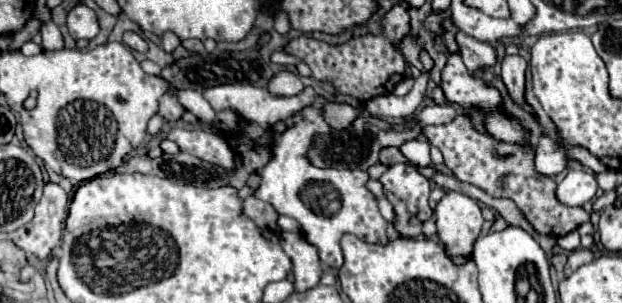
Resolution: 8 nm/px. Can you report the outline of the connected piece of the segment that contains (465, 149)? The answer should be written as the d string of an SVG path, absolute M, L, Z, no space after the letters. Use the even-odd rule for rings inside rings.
M458 115L448 125L432 125L424 129L424 135L432 145L436 145L442 155L444 163L452 173L466 183L472 183L484 189L492 197L508 197L514 199L520 213L528 219L528 223L540 235L564 237L570 231L578 229L582 223L590 221L590 213L584 207L568 207L562 205L556 197L556 179L544 177L534 167L534 153L532 145L518 145L518 143L504 143L494 139L488 133L480 133L474 129L472 119L468 115ZM496 151L496 155L494 155ZM508 153L508 157L504 157ZM532 179L532 187L530 187Z

